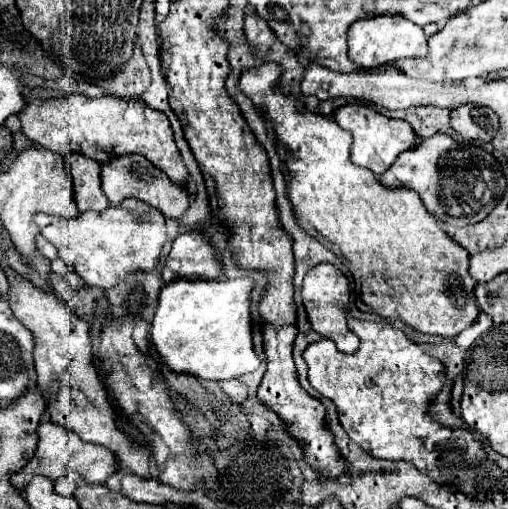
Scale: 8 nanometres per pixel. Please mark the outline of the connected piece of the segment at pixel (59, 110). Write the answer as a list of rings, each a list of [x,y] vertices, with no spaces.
[[[62,95],[54,99],[34,99],[26,103],[20,111],[22,133],[36,145],[50,149],[68,157],[70,153],[84,153],[90,159],[104,161],[110,153],[112,155],[126,155],[126,153],[140,153],[148,157],[158,169],[168,173],[174,183],[186,187],[188,169],[182,161],[182,155],[174,143],[174,133],[170,121],[164,113],[148,107],[142,99],[114,99],[114,97],[100,97],[90,99],[86,95]]]

